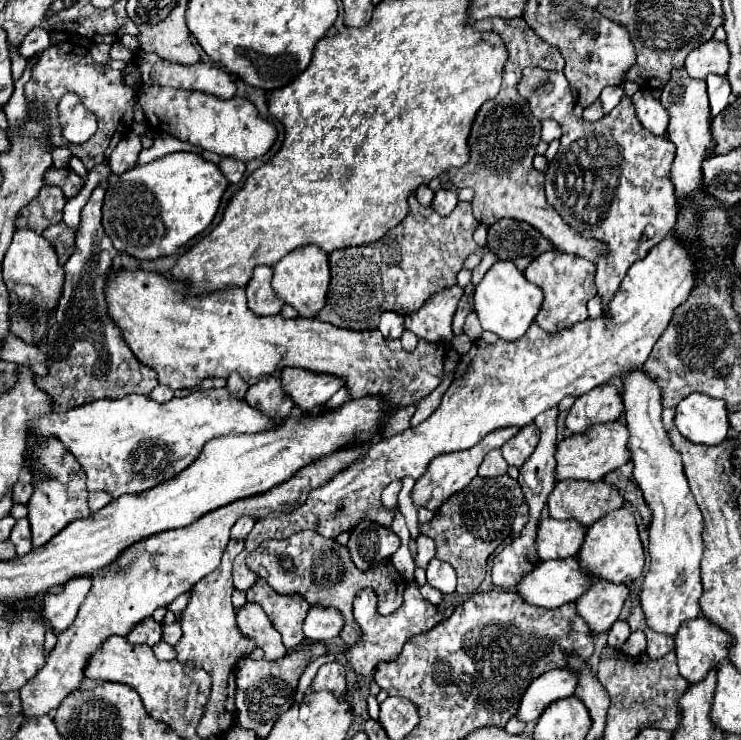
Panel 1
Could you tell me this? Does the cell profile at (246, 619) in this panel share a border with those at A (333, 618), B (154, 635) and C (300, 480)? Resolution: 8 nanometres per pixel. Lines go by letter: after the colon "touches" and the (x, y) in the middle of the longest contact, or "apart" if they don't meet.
A: apart
B: apart
C: apart

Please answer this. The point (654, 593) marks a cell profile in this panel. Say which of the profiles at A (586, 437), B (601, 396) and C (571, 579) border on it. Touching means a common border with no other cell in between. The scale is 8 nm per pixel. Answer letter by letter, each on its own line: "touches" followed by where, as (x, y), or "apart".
A: touches (627, 442)
B: touches (622, 401)
C: apart

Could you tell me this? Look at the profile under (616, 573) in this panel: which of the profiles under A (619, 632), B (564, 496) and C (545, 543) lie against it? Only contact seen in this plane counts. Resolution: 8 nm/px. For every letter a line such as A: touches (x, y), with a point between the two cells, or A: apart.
A: apart
B: touches (606, 514)
C: touches (582, 542)

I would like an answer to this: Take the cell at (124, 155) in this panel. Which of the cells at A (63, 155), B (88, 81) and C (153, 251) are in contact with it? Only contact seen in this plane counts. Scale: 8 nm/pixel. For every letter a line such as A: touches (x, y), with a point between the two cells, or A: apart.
A: apart
B: touches (117, 145)
C: touches (123, 171)

